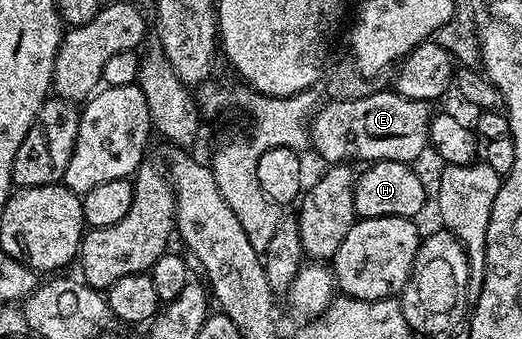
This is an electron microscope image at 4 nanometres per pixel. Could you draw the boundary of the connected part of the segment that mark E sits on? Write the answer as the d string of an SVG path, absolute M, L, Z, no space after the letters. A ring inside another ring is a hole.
M375 90L370 96L356 98L352 101L330 100L323 103L313 113L312 127L308 136L312 141L312 148L319 152L324 159L330 160L331 165L343 162L354 162L350 160L395 160L401 164L410 164L417 161L418 155L424 151L429 143L429 124L432 117L431 105L425 100L409 100L399 94L397 90L382 92Z

